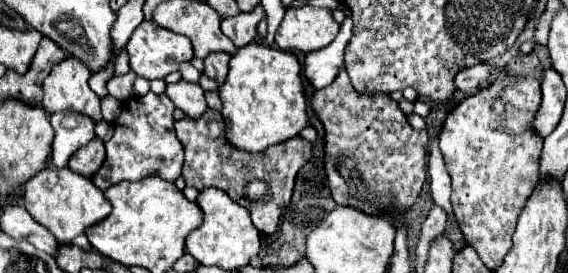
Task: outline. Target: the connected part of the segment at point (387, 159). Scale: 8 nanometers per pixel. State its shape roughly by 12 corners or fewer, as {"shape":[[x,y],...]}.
{"shape":[[346,70],[314,92],[336,204],[408,210],[428,132]]}

